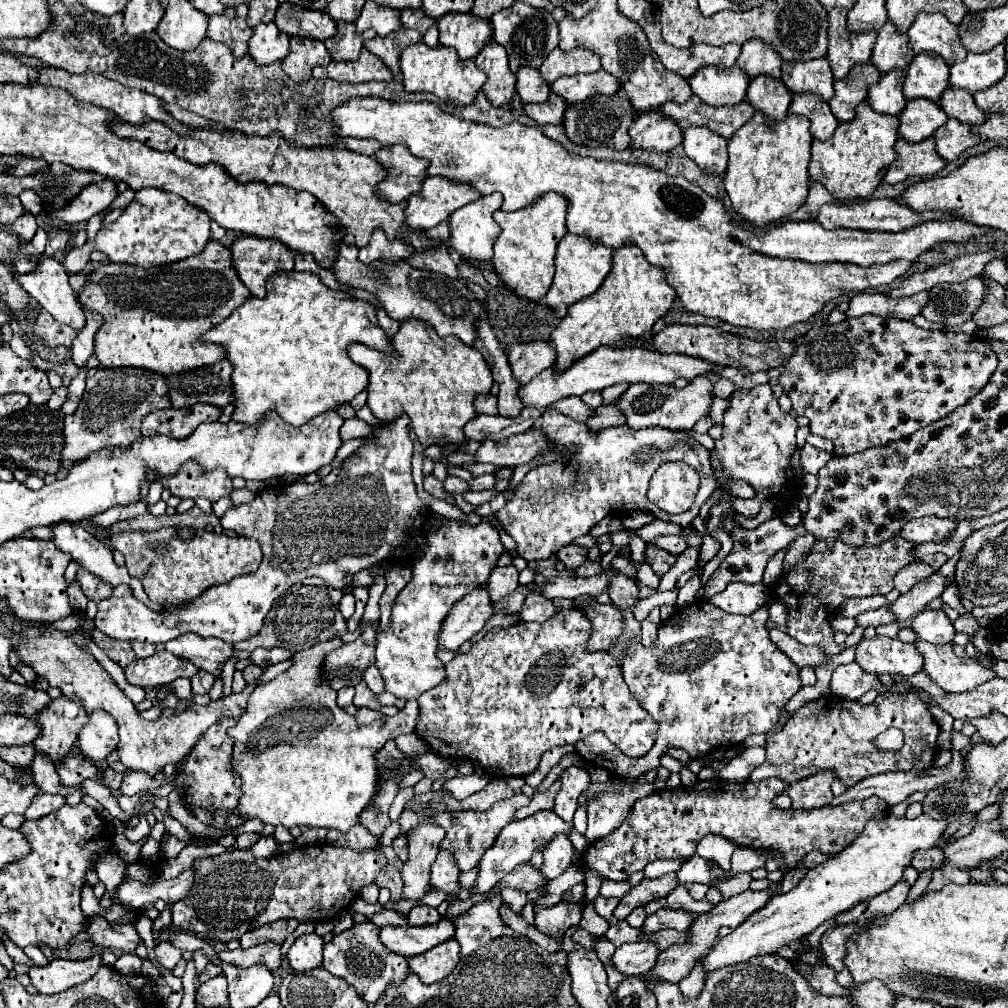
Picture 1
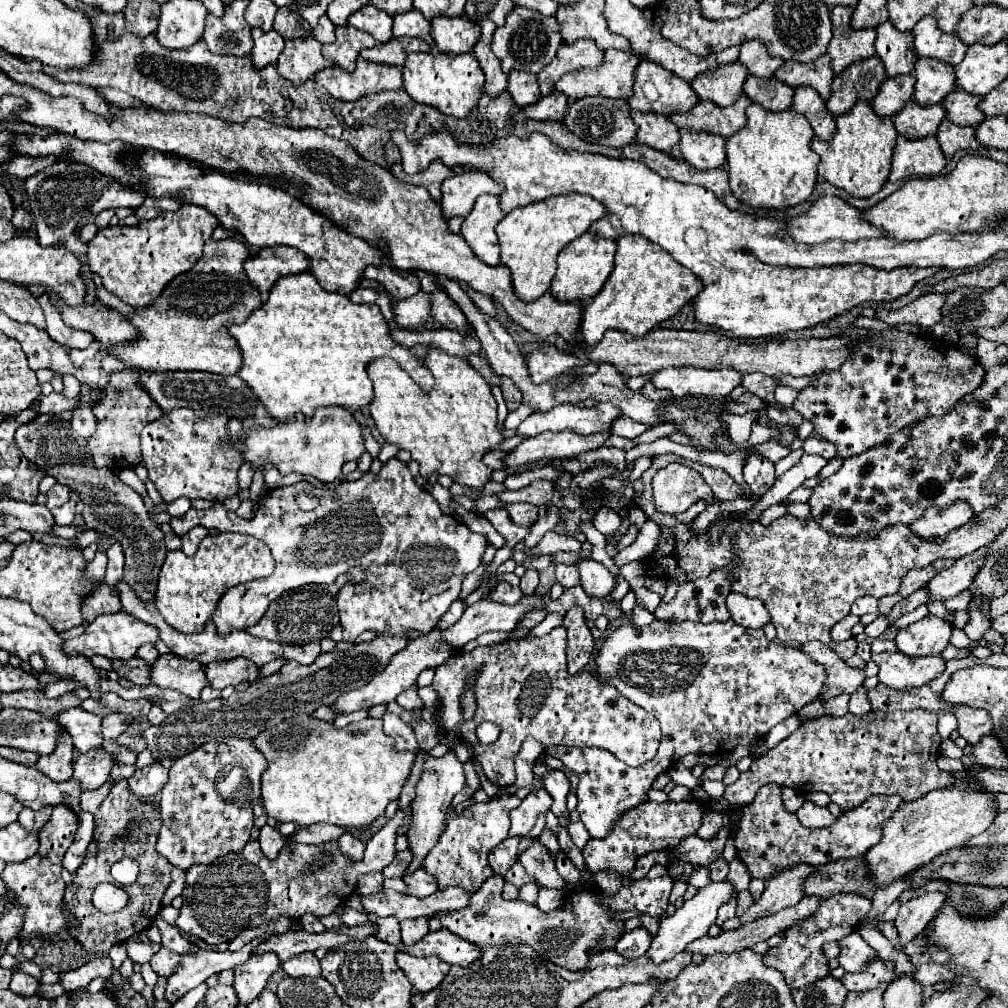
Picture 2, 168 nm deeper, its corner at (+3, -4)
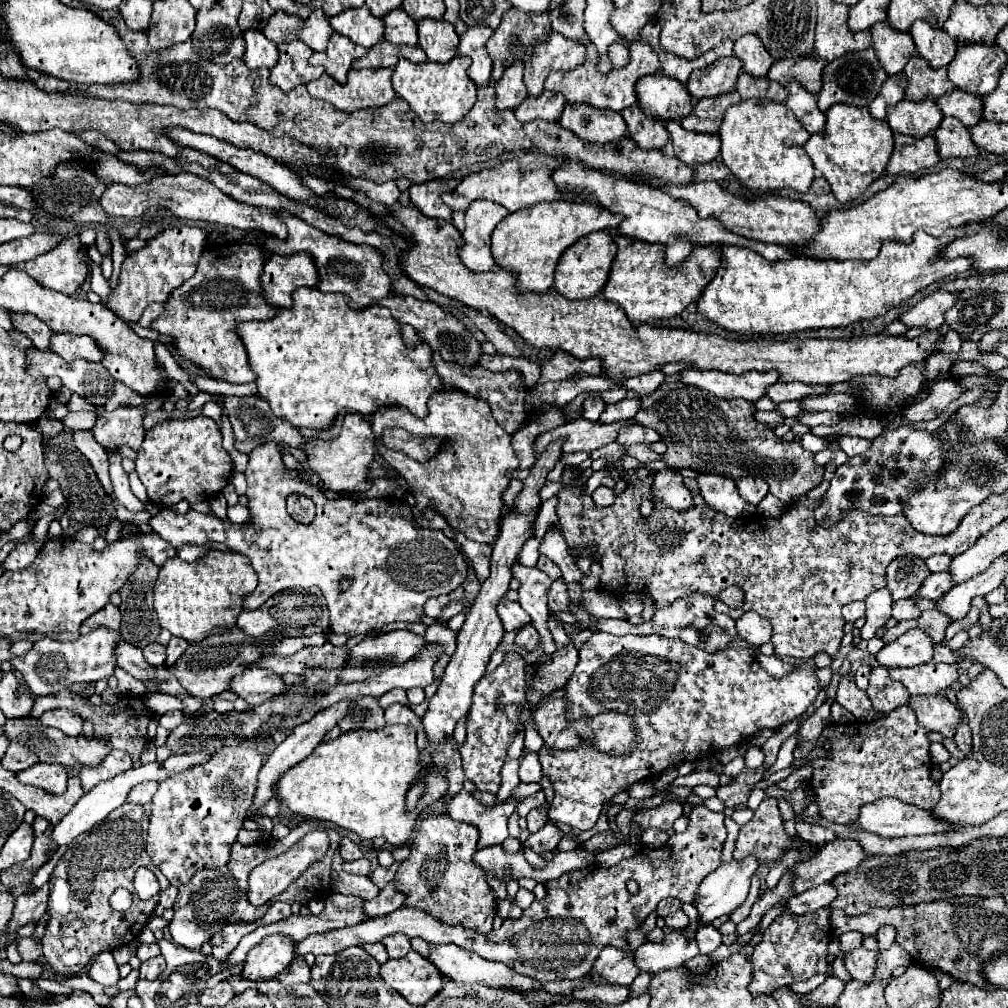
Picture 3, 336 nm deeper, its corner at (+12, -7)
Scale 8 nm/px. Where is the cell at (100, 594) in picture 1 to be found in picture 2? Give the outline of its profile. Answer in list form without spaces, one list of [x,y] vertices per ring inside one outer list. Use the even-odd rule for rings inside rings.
[[[98,582],[94,586],[94,592],[90,592],[82,600],[82,616],[86,622],[92,622],[100,614],[114,614],[120,612],[122,604],[114,588],[110,588],[106,582]]]

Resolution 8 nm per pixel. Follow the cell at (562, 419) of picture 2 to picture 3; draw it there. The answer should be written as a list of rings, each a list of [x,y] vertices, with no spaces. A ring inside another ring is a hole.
[[[623,399],[619,403],[607,405],[605,413],[601,415],[601,423],[617,423],[617,421],[627,421],[633,419],[637,415],[637,411],[641,409],[641,399]]]

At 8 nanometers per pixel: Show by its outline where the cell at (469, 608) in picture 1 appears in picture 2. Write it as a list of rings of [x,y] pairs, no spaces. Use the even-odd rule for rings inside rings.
[[[434,628],[430,630],[428,634],[424,636],[418,636],[414,640],[408,642],[408,648],[404,648],[404,652],[396,652],[396,656],[392,656],[392,660],[388,662],[388,666],[384,668],[384,672],[380,672],[372,682],[368,682],[366,686],[362,688],[356,688],[356,690],[350,690],[346,692],[344,696],[340,696],[334,704],[334,708],[340,712],[340,714],[346,714],[346,712],[354,712],[354,710],[366,710],[370,706],[376,706],[376,704],[388,704],[392,700],[396,700],[398,694],[402,694],[404,690],[408,690],[410,686],[416,684],[418,676],[422,670],[426,668],[436,668],[440,666],[442,662],[446,662],[450,656],[452,656],[452,648],[440,648],[440,636],[444,634],[444,630],[440,628]]]

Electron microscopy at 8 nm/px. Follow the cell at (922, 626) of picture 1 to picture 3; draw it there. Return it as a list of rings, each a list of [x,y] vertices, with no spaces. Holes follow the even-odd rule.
[[[911,629],[901,635],[897,641],[885,645],[877,655],[879,665],[883,667],[915,667],[931,661],[933,641],[921,629]]]

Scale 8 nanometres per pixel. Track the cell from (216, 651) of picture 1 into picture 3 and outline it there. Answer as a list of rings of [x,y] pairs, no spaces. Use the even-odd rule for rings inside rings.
[[[249,667],[241,675],[237,675],[231,683],[231,691],[235,691],[241,699],[251,705],[261,705],[277,695],[287,693],[287,685],[281,675],[273,671],[263,671],[259,667]]]

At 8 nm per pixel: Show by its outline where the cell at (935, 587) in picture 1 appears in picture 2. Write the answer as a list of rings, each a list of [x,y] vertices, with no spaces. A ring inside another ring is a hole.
[[[984,548],[966,554],[962,558],[958,558],[950,568],[938,572],[928,584],[926,584],[926,592],[930,594],[928,602],[942,602],[948,598],[958,596],[960,592],[968,590],[972,584],[974,574],[978,572],[978,568],[982,566],[984,560]]]

